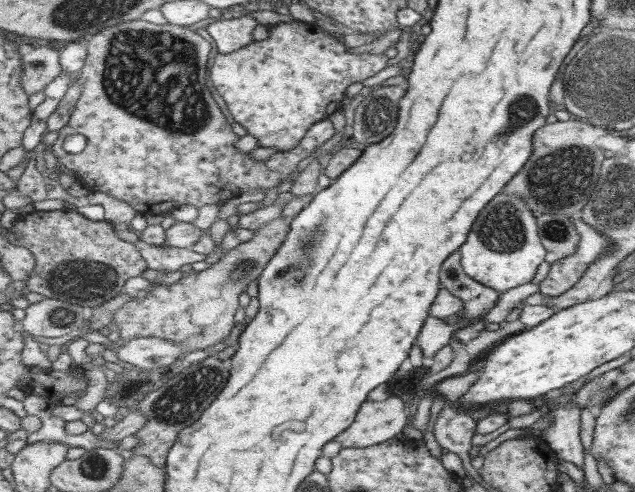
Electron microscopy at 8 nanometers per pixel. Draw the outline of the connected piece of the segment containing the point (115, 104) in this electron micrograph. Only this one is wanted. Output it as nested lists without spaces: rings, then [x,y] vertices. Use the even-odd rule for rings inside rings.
[[[139,19],[136,21],[124,22],[123,24],[112,26],[103,29],[103,32],[99,32],[89,38],[89,54],[84,70],[76,77],[81,80],[81,85],[85,87],[83,90],[83,97],[78,104],[78,108],[71,118],[71,122],[59,132],[60,137],[54,144],[54,158],[57,158],[59,164],[65,164],[69,171],[76,174],[77,177],[94,192],[105,192],[119,200],[123,200],[131,204],[139,213],[144,214],[168,214],[173,209],[177,209],[180,206],[191,205],[197,206],[199,209],[205,205],[217,204],[222,205],[224,202],[229,201],[231,198],[235,198],[242,192],[249,192],[249,190],[262,190],[265,194],[271,192],[271,188],[279,186],[280,182],[283,182],[285,178],[289,178],[305,158],[317,153],[317,150],[321,146],[325,146],[327,142],[331,141],[333,136],[337,134],[335,130],[335,124],[333,120],[325,120],[317,123],[309,132],[308,137],[301,142],[300,146],[297,146],[295,150],[291,152],[278,152],[274,154],[270,159],[266,161],[257,161],[253,159],[251,154],[243,154],[237,146],[237,142],[241,140],[241,136],[233,130],[231,122],[227,122],[227,116],[225,112],[221,110],[221,106],[217,104],[211,88],[207,86],[207,76],[209,76],[209,58],[211,58],[211,52],[213,52],[213,44],[201,36],[193,27],[179,26],[176,24],[167,23],[151,23],[145,20]],[[75,134],[81,134],[88,140],[86,149],[80,154],[68,154],[65,150],[65,138],[73,136]]]

